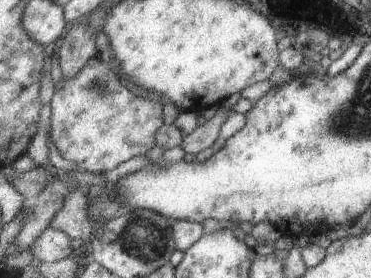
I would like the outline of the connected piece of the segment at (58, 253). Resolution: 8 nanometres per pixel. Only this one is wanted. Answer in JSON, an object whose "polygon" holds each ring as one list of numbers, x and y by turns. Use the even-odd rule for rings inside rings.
{"polygon":[[50,226,36,240,32,250,38,260,43,262,59,262,78,254,71,247,72,240,72,237,65,231]]}

